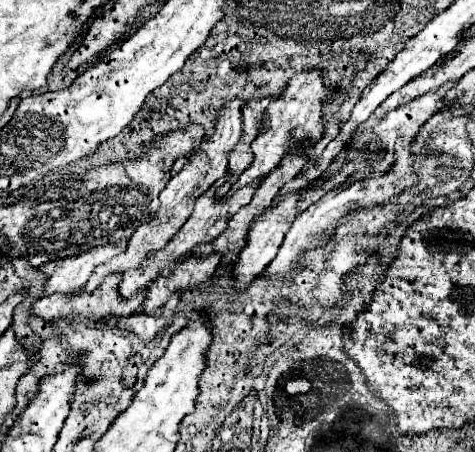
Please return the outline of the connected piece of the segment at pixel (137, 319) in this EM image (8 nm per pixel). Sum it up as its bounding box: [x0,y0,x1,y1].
[108,314,164,344]

